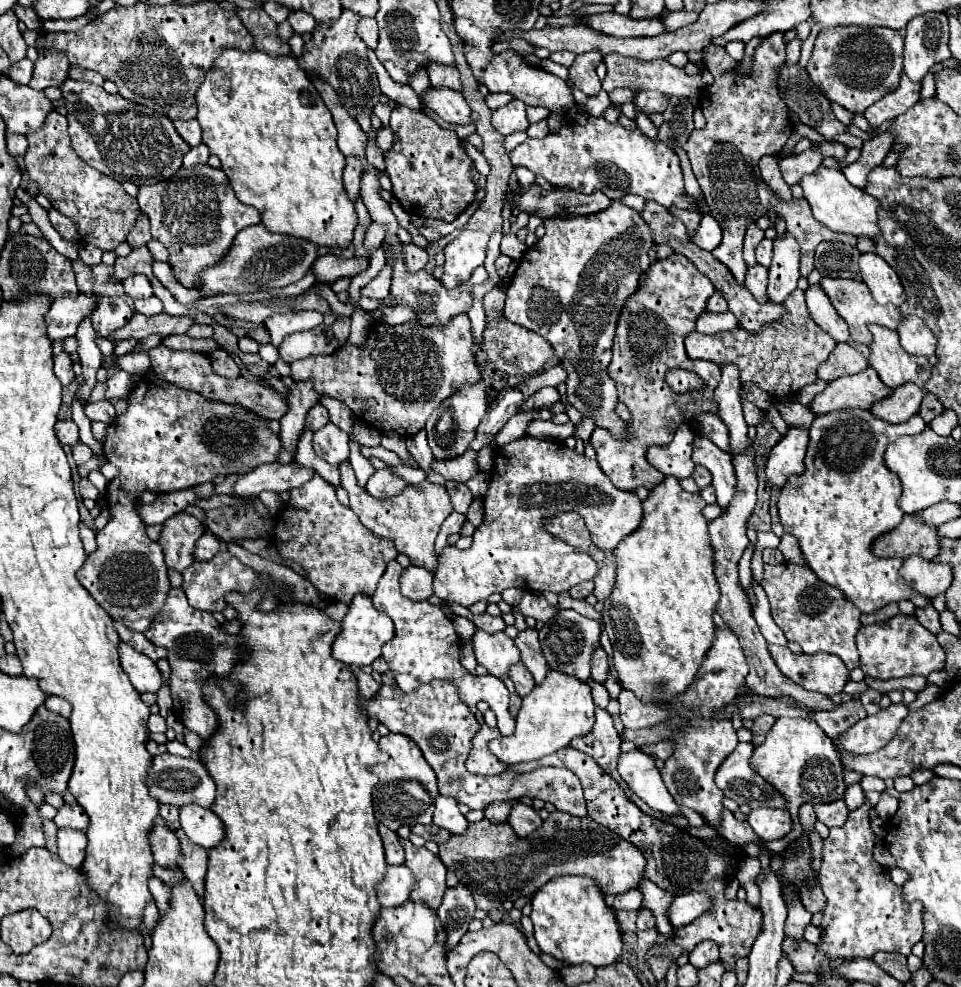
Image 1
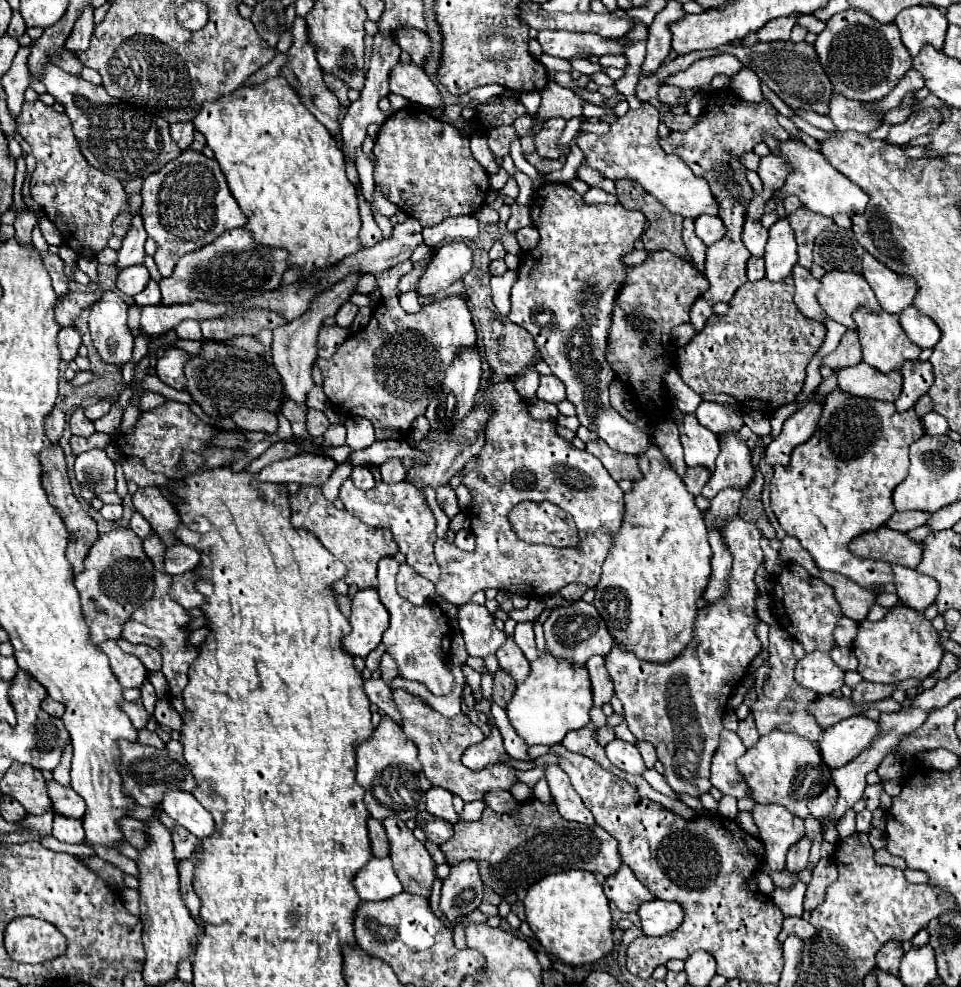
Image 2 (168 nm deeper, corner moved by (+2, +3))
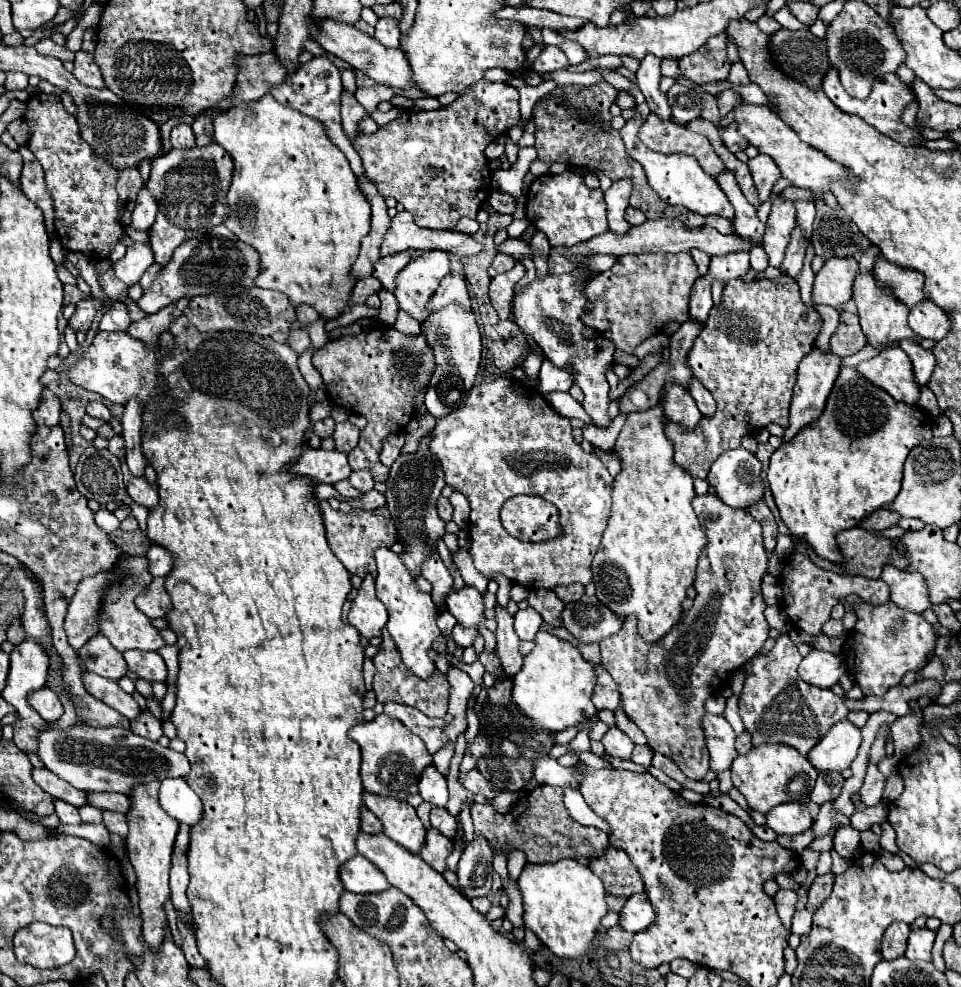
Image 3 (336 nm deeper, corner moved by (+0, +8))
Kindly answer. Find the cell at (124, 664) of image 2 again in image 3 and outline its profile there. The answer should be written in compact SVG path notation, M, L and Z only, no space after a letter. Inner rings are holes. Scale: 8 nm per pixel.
M103 635L91 637L87 645L83 645L77 653L85 669L91 673L113 681L119 681L127 673L127 663L123 661L123 655L115 653L115 649L111 649L111 643Z

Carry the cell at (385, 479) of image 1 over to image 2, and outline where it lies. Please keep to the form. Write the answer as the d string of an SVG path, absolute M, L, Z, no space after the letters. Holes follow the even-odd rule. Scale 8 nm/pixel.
M361 466L361 468L353 468L351 480L353 480L353 484L355 484L357 488L361 488L361 490L371 490L371 488L377 486L377 482L375 482L371 470L365 468L365 466Z

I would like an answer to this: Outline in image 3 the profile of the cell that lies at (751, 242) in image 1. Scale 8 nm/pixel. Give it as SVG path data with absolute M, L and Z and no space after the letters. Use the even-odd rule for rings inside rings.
M757 155L757 157L749 159L749 169L751 169L751 175L753 175L755 187L759 191L759 199L761 201L767 201L769 195L771 195L773 185L781 177L779 167L775 165L775 161L771 161L771 157Z

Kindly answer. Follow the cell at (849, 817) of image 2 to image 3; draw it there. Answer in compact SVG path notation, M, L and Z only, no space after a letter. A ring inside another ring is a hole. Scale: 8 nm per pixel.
M851 825L839 827L839 831L835 833L833 851L837 851L841 857L849 859L857 847L859 847L859 833Z

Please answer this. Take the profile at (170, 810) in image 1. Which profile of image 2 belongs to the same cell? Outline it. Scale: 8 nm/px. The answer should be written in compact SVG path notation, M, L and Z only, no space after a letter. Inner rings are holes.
M159 810L159 820L161 820L163 826L169 828L171 836L173 836L173 846L175 846L175 858L177 858L177 862L179 862L179 860L185 860L185 858L193 852L195 844L199 844L199 840L197 840L189 830L179 828L179 826L175 824L175 820L169 818L163 810Z

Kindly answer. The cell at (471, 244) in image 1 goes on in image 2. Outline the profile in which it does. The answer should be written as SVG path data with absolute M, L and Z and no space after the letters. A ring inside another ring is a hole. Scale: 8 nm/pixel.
M465 242L443 244L427 270L419 280L417 292L423 296L433 296L439 290L449 288L453 282L461 280L473 266L473 248Z

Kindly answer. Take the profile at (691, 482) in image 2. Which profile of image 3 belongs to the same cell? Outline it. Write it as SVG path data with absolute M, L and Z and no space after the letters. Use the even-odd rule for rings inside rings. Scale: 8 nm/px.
M787 275L753 283L745 283L741 279L727 281L721 303L711 309L711 315L689 353L689 367L693 369L693 375L711 391L717 403L717 411L711 417L703 417L693 431L685 429L681 433L681 425L675 425L671 421L667 423L667 435L675 445L675 463L687 469L693 477L707 479L713 461L727 449L739 447L745 435L771 423L787 429L789 405L797 379L797 365L813 349L821 323L823 321L819 313L801 301L797 281Z

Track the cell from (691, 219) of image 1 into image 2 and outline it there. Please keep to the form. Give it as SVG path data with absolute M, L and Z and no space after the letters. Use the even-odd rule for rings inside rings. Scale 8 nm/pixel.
M685 218L685 220L683 220L683 242L685 242L685 246L687 246L687 252L689 252L691 258L695 260L697 268L703 270L707 246L705 246L705 244L695 236L695 232L693 232L693 218Z

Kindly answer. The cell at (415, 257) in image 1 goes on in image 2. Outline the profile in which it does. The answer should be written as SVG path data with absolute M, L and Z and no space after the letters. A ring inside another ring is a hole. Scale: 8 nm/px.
M405 260L385 272L377 272L377 284L381 286L383 300L373 310L373 316L369 324L349 336L339 350L333 354L333 358L317 358L317 366L323 374L323 390L333 406L337 406L339 412L349 416L363 416L367 418L373 428L377 440L405 440L407 432L411 430L411 424L417 416L423 416L429 404L429 396L435 388L441 386L445 378L445 370L453 364L453 360L465 350L475 346L475 326L471 322L471 312L461 296L447 296L443 300L435 300L429 306L423 306L417 314L407 314L399 304L400 292L397 284L401 277L413 270L411 260Z

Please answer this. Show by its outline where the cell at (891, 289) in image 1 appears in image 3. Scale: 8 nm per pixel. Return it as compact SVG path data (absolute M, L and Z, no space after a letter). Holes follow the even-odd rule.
M879 259L875 267L875 279L881 287L893 291L893 295L903 301L907 307L913 307L927 299L925 293L925 277L921 271L907 269L885 259Z

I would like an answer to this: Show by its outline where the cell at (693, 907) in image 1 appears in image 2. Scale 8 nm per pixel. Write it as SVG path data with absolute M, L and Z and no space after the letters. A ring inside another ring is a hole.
M651 900L641 904L641 910L637 912L641 918L643 934L647 936L663 936L683 922L683 906L679 902L667 902L667 900Z

